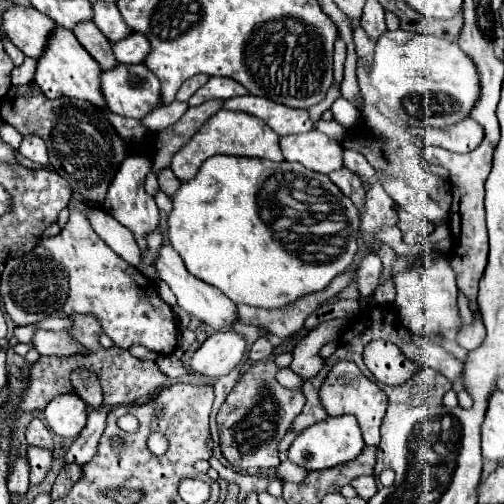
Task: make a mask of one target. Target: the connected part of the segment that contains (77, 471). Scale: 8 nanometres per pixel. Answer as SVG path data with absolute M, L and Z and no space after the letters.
M68 464L60 470L60 474L56 476L56 482L52 486L52 492L50 492L50 498L52 500L58 500L58 498L64 498L70 488L74 486L74 482L78 482L78 478L82 478L82 468L78 464Z

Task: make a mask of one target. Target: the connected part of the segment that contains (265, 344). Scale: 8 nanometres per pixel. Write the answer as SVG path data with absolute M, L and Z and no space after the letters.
M258 338L258 340L252 344L250 352L248 352L248 358L250 358L252 362L268 360L270 356L272 356L272 344L270 344L266 338Z

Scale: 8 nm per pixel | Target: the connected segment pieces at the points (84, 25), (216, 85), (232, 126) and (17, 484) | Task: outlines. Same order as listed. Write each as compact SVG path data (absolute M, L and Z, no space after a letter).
M78 22L74 26L74 36L86 48L86 52L102 66L102 70L110 70L116 66L116 58L110 48L110 40L96 28L94 22Z
M216 76L216 78L210 78L208 84L204 84L204 86L188 100L188 104L190 104L190 106L200 106L202 102L208 102L208 100L214 100L214 98L226 100L226 98L244 96L244 94L248 94L248 90L246 90L242 84L238 84L238 82L230 80L230 78L218 78L218 76Z
M220 110L214 114L174 156L170 162L170 170L176 174L180 180L190 180L200 164L216 154L230 154L230 156L250 156L250 158L266 158L272 162L282 162L282 152L278 146L278 134L266 126L260 118L246 114L246 112L228 112Z
M22 458L14 460L12 472L8 476L8 490L10 494L20 496L20 502L26 498L26 492L28 492L28 472L30 472L30 466L26 460Z

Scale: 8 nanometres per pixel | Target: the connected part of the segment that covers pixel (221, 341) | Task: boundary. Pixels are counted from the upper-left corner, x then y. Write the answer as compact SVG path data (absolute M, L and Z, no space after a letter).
M220 330L212 334L190 358L192 372L216 380L240 364L246 352L246 338L236 330Z

